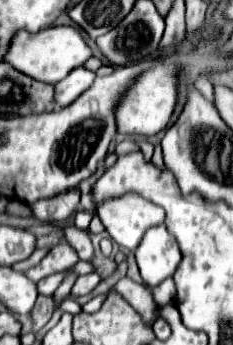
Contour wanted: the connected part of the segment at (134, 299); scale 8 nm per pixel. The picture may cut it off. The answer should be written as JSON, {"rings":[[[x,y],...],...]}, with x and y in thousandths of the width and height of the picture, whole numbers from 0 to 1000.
{"rings":[[[519,806],[502,823],[494,823],[494,841],[588,899],[588,910],[614,922],[614,939],[648,945],[674,922],[674,881],[648,858],[648,841],[554,812],[554,806]]]}

